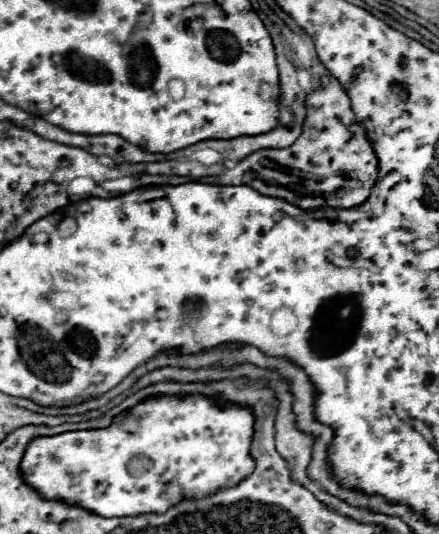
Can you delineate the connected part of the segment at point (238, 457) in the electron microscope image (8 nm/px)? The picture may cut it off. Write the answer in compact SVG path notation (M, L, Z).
M161 397L161 399L153 399L153 401L143 401L137 407L133 407L131 411L115 417L113 425L109 429L97 429L97 431L73 431L73 433L61 433L55 437L37 437L29 443L25 457L21 461L21 473L23 479L33 485L43 497L47 499L63 499L69 501L73 505L85 507L101 517L125 517L125 515L139 515L139 513L163 513L167 511L171 505L175 505L177 501L181 501L183 497L191 497L193 491L197 497L207 497L211 493L215 493L217 487L225 487L225 485L233 485L237 481L241 481L245 475L251 473L253 469L253 459L249 455L249 447L251 447L251 437L253 437L253 415L249 409L243 407L235 407L235 405L227 405L227 407L217 407L213 401L205 399L205 397L185 397L185 399L175 399L175 397Z

